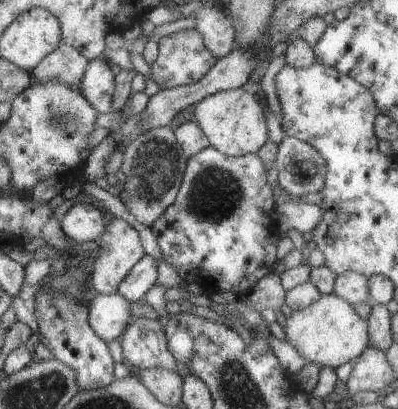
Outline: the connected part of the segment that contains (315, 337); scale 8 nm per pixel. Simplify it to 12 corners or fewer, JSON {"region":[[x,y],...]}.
{"region":[[321,295],[292,311],[287,342],[336,369],[370,347],[369,322],[348,300]]}

